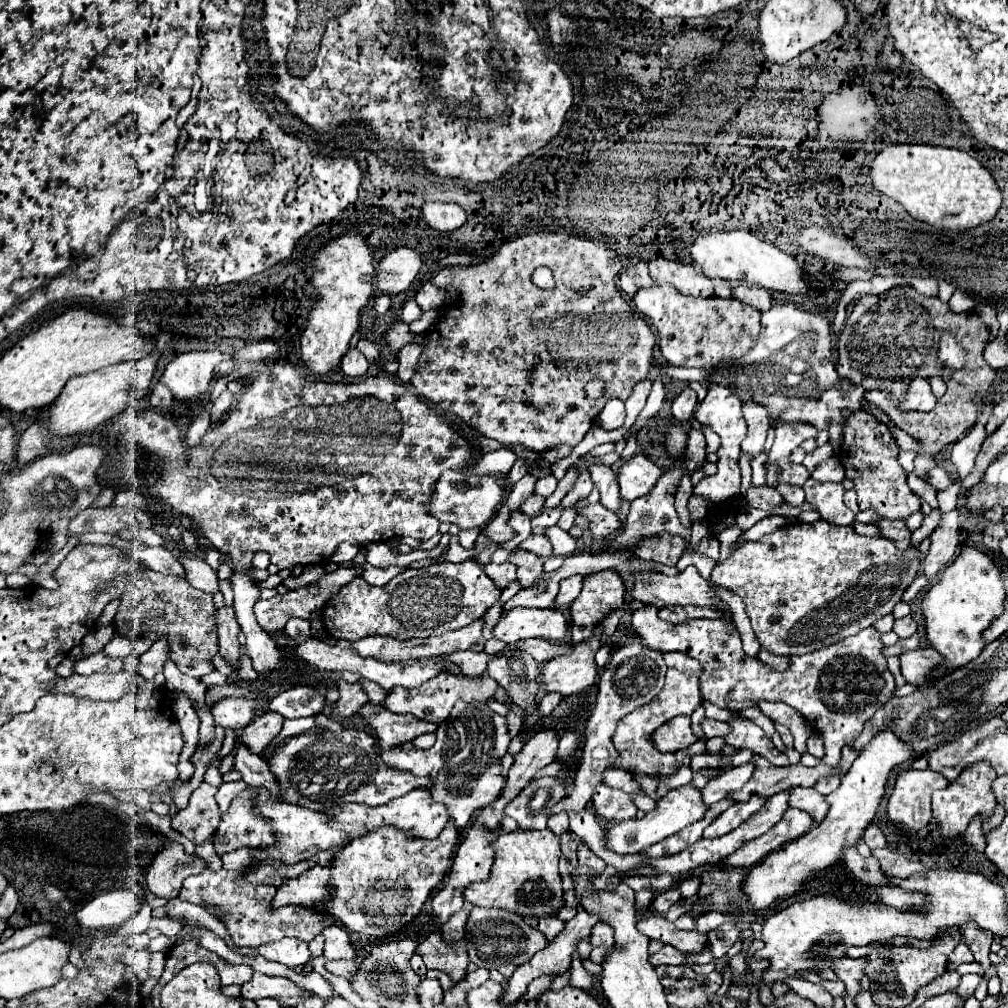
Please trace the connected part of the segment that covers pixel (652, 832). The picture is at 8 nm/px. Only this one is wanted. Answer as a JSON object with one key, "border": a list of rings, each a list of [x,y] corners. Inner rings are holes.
{"border":[[[687,783],[677,789],[671,789],[663,799],[659,799],[657,809],[647,813],[643,819],[629,819],[629,821],[615,823],[615,825],[607,827],[605,843],[611,851],[615,851],[619,855],[643,853],[651,845],[663,841],[669,835],[679,833],[683,827],[691,825],[693,821],[699,821],[699,817],[703,817],[705,811],[707,811],[707,805],[703,805],[703,801],[701,801],[701,791],[693,783]]]}

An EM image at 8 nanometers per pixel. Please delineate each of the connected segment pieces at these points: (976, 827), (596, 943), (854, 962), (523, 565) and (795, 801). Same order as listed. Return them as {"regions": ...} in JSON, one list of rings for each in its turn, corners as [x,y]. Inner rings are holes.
{"regions":[[[[979,817],[969,823],[969,827],[967,827],[967,831],[965,831],[965,843],[967,843],[973,851],[983,853],[983,849],[985,849],[985,835],[983,835],[983,831],[981,831],[981,819],[979,819]]],[[[597,923],[593,927],[593,933],[591,933],[591,945],[593,947],[611,947],[613,945],[613,931],[607,929],[607,925],[603,923]]],[[[839,957],[839,959],[827,959],[827,967],[845,983],[847,991],[851,997],[859,993],[859,979],[863,977],[863,959],[849,959],[849,957]]],[[[517,549],[511,553],[509,561],[519,567],[517,579],[523,587],[533,587],[541,581],[541,577],[543,577],[543,559],[541,557],[535,557],[533,553],[519,553],[519,549]]],[[[795,787],[789,789],[789,807],[797,807],[801,811],[807,811],[815,823],[823,821],[823,817],[827,815],[827,801],[821,793],[817,793],[815,789],[805,789],[805,787]]]]}

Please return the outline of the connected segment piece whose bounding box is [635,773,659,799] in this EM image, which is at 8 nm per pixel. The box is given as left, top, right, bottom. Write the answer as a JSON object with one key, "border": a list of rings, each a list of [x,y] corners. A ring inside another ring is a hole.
{"border":[[[635,773],[635,779],[637,779],[637,783],[641,785],[641,789],[649,795],[649,797],[653,797],[653,799],[659,799],[657,797],[657,777],[647,777],[647,775],[639,775],[639,773]]]}

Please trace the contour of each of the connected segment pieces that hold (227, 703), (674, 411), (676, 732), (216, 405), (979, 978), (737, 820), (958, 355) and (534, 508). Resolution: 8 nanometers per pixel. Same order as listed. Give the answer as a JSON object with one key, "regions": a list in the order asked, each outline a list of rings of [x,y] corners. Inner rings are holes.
{"regions":[[[[223,697],[211,705],[211,713],[215,719],[215,725],[223,729],[243,729],[251,723],[255,715],[259,715],[265,709],[263,699],[235,699],[235,697]]],[[[685,387],[675,399],[673,399],[673,405],[671,405],[671,415],[677,423],[685,423],[693,417],[695,413],[695,407],[697,407],[697,393],[691,389],[691,387]]],[[[679,715],[679,717],[673,717],[671,721],[663,723],[659,729],[655,729],[651,733],[649,741],[661,753],[675,753],[679,749],[689,747],[697,739],[691,731],[691,719],[687,715]]],[[[223,391],[215,401],[213,401],[213,407],[211,407],[211,423],[219,421],[221,415],[225,415],[235,403],[235,397],[231,395],[231,391]]],[[[966,974],[961,978],[959,987],[953,990],[960,997],[963,997],[964,1000],[974,994],[975,989],[985,979],[985,975],[977,974]]],[[[753,797],[753,799],[747,801],[747,803],[735,803],[731,809],[727,809],[725,813],[721,813],[721,815],[705,829],[703,837],[713,839],[713,837],[719,837],[719,835],[725,835],[725,833],[737,829],[749,815],[753,815],[755,811],[759,811],[763,803],[765,803],[765,797]]],[[[945,333],[939,341],[939,357],[945,365],[953,367],[953,369],[959,369],[963,367],[963,361],[965,361],[965,353],[961,349],[959,343],[955,343],[955,339],[951,337],[951,333]]],[[[531,495],[531,497],[527,497],[523,503],[521,503],[521,507],[519,507],[523,513],[527,513],[527,515],[537,515],[541,509],[543,509],[543,497],[539,497],[539,495]]]]}

